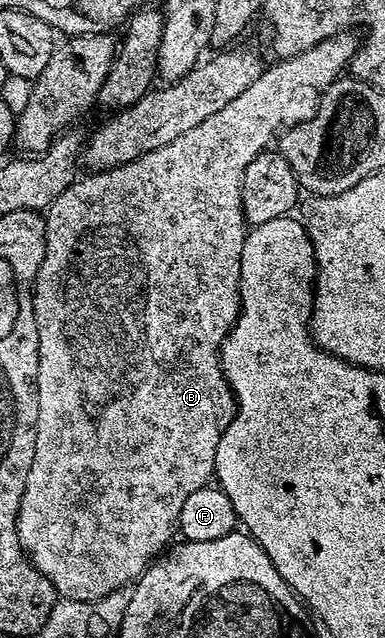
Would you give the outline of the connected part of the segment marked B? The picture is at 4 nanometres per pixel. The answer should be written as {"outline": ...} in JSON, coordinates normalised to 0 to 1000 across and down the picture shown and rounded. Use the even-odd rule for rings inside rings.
{"outline":[[[912,47],[881,49],[875,55],[862,60],[836,64],[826,71],[787,80],[784,83],[758,89],[738,89],[717,99],[688,108],[670,121],[670,127],[660,127],[660,133],[649,133],[639,139],[629,139],[629,146],[618,146],[618,152],[608,152],[608,158],[597,158],[597,165],[587,165],[577,171],[566,171],[566,177],[556,177],[556,183],[535,183],[535,190],[525,190],[525,196],[504,196],[504,202],[494,202],[494,208],[473,208],[473,215],[460,215],[455,221],[442,221],[442,227],[421,227],[421,234],[400,234],[390,240],[379,240],[369,246],[358,246],[348,252],[338,252],[314,262],[291,262],[281,268],[252,268],[231,273],[231,281],[210,279],[205,284],[190,285],[187,292],[171,295],[166,301],[138,315],[132,324],[119,331],[119,348],[125,357],[119,359],[119,397],[109,403],[109,415],[99,422],[99,434],[88,445],[83,459],[83,470],[88,472],[88,497],[99,509],[99,597],[94,599],[94,614],[99,616],[99,666],[94,668],[94,696],[88,697],[88,723],[78,729],[78,741],[68,748],[68,766],[57,773],[57,785],[52,787],[52,803],[42,812],[42,828],[52,842],[52,851],[60,853],[62,862],[86,886],[104,893],[117,904],[140,917],[148,934],[190,939],[192,942],[234,942],[239,939],[262,939],[288,929],[288,926],[309,926],[330,922],[345,911],[361,908],[366,898],[384,890],[384,884],[397,881],[439,856],[436,837],[444,832],[460,831],[468,818],[468,806],[473,804],[473,785],[483,785],[483,779],[494,779],[494,773],[504,773],[514,766],[543,762],[545,752],[553,749],[561,737],[561,712],[566,710],[566,691],[577,691],[577,679],[587,679],[587,672],[597,666],[597,660],[613,650],[613,622],[605,619],[600,610],[592,607],[592,599],[571,580],[571,539],[579,538],[582,530],[592,527],[592,517],[603,514],[610,506],[616,492],[623,484],[623,423],[629,422],[629,384],[634,382],[634,370],[639,367],[639,351],[634,346],[634,329],[629,328],[629,277],[639,271],[639,259],[649,259],[649,252],[660,252],[686,237],[699,235],[709,229],[706,216],[725,208],[727,199],[748,199],[745,202],[766,202],[782,196],[797,194],[803,187],[816,183],[821,166],[831,161],[831,150],[857,132],[873,124],[886,122],[883,111],[906,103],[914,91],[925,86],[930,78],[930,61],[925,61]]]}

